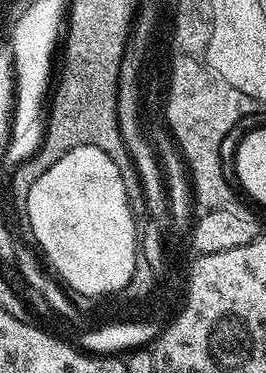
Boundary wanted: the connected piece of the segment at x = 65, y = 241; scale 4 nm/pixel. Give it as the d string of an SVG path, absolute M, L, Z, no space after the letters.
M87 144L69 147L68 152L62 154L50 170L46 170L46 174L30 186L26 215L32 236L44 251L43 259L52 263L53 270L61 276L59 279L72 292L96 298L99 292L121 288L124 280L128 280L128 272L132 272L132 220L128 216L128 208L124 208L120 176L116 176L116 168L109 164L105 152L96 152L95 147L90 148Z

